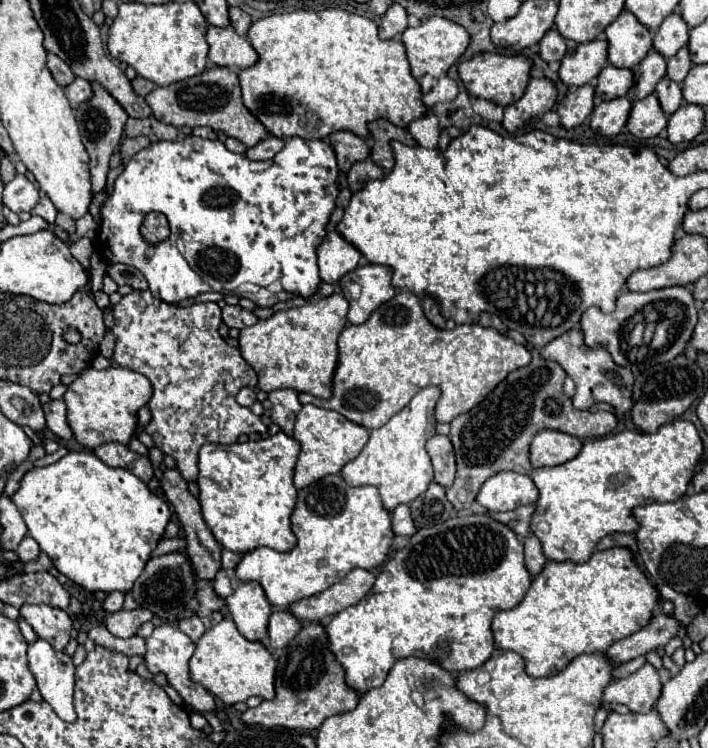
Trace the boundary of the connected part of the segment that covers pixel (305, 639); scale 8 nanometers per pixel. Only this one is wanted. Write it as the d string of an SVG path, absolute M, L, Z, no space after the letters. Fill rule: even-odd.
M304 624L296 638L286 646L284 654L278 658L274 686L276 698L262 700L260 706L248 708L242 714L244 724L312 732L320 728L326 718L354 710L360 698L350 686L346 686L344 668L328 650L328 636L322 624Z

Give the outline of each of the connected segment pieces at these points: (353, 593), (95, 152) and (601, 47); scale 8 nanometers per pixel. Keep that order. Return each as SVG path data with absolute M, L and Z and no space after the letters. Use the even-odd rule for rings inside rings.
M354 568L348 572L348 576L326 588L322 594L314 594L310 598L302 598L294 602L288 610L298 618L298 620L324 620L328 616L334 616L348 606L358 604L374 586L376 576L364 568Z
M90 82L92 84L92 98L82 102L76 108L76 122L80 128L80 136L82 142L90 154L90 174L92 174L92 190L100 192L106 186L106 174L108 174L108 162L110 156L114 152L114 148L118 146L122 134L124 134L124 124L128 120L126 110L98 84L98 82Z
M592 40L588 44L578 44L574 52L566 54L560 62L558 76L566 86L584 86L594 80L606 66L606 40Z

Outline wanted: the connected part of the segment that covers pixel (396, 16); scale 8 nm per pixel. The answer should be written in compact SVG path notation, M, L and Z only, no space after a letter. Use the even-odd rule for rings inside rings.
M392 4L380 22L380 38L396 38L408 26L406 10L400 4Z

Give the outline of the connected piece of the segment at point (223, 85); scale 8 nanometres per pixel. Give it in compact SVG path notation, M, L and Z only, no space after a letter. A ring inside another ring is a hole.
M224 66L206 68L200 76L192 76L164 88L158 86L146 96L146 102L152 108L152 116L156 120L162 120L164 124L170 124L176 128L210 126L216 132L224 132L226 136L240 140L246 148L258 144L260 140L268 136L266 128L242 104L238 76Z

